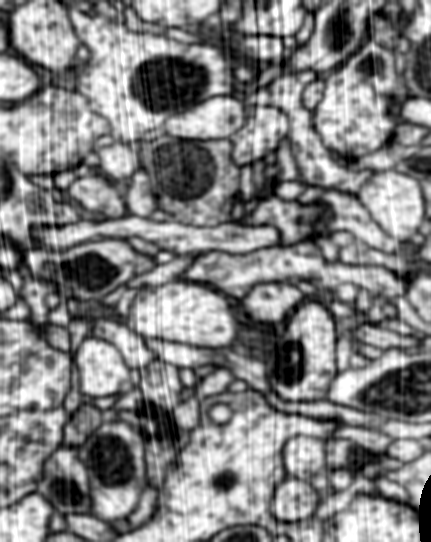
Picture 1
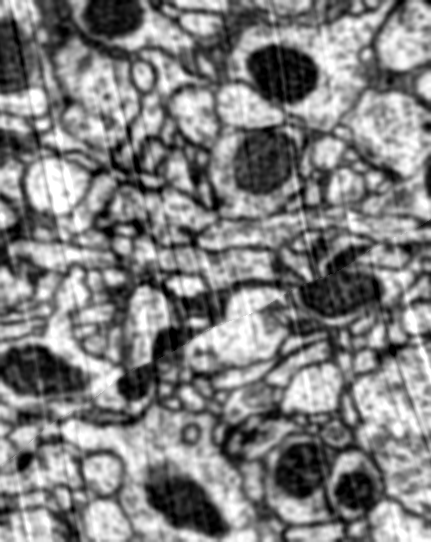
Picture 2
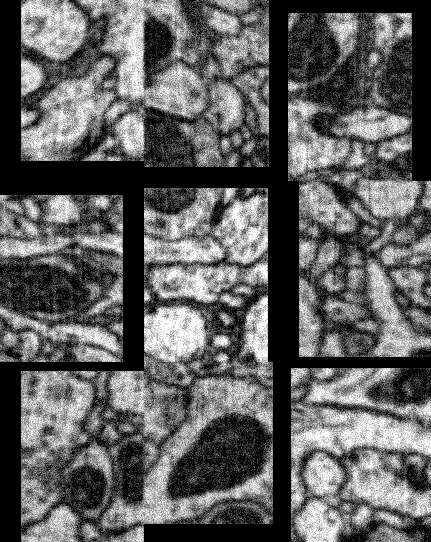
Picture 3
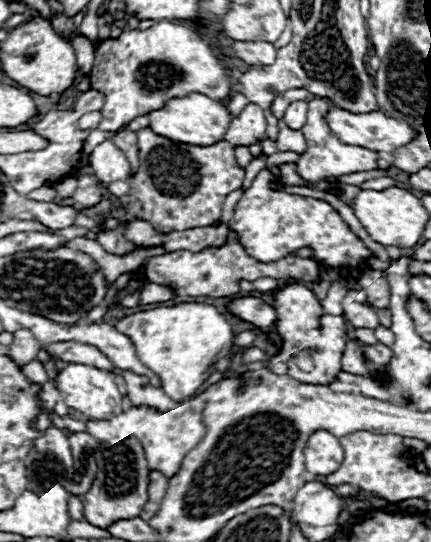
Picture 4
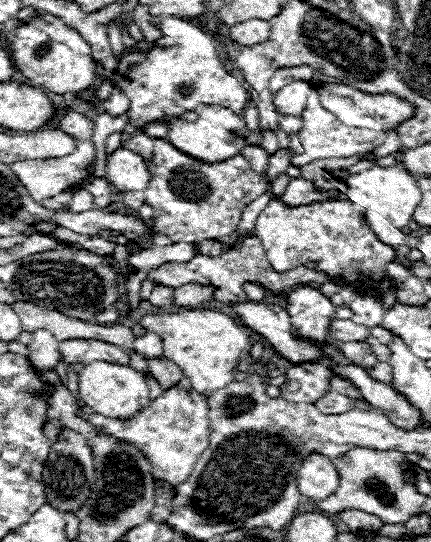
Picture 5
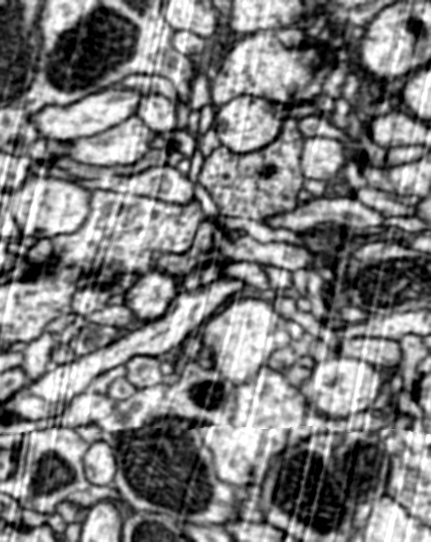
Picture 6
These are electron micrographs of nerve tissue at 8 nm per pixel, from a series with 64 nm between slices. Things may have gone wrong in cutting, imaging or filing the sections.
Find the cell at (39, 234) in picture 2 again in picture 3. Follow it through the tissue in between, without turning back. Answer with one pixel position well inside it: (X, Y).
(405, 236)

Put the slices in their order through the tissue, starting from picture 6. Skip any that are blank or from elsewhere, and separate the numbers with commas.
6, 5, 4, 3, 2, 1

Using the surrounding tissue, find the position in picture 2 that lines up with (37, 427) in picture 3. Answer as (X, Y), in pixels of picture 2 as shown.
(410, 427)

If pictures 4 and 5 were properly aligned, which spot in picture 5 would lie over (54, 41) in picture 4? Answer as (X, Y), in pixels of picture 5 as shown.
(66, 34)

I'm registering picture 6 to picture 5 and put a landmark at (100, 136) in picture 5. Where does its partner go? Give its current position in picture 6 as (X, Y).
(355, 122)

